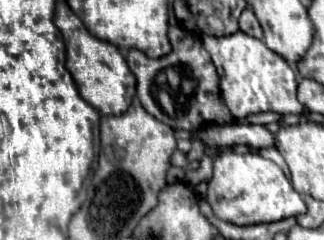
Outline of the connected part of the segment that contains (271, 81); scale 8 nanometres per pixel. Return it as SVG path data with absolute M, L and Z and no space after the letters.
M238 31L226 37L202 35L202 43L216 65L220 77L220 91L232 117L242 119L250 113L266 113L266 111L280 115L304 113L304 105L296 97L296 75L292 67L280 55L270 51L260 39Z

